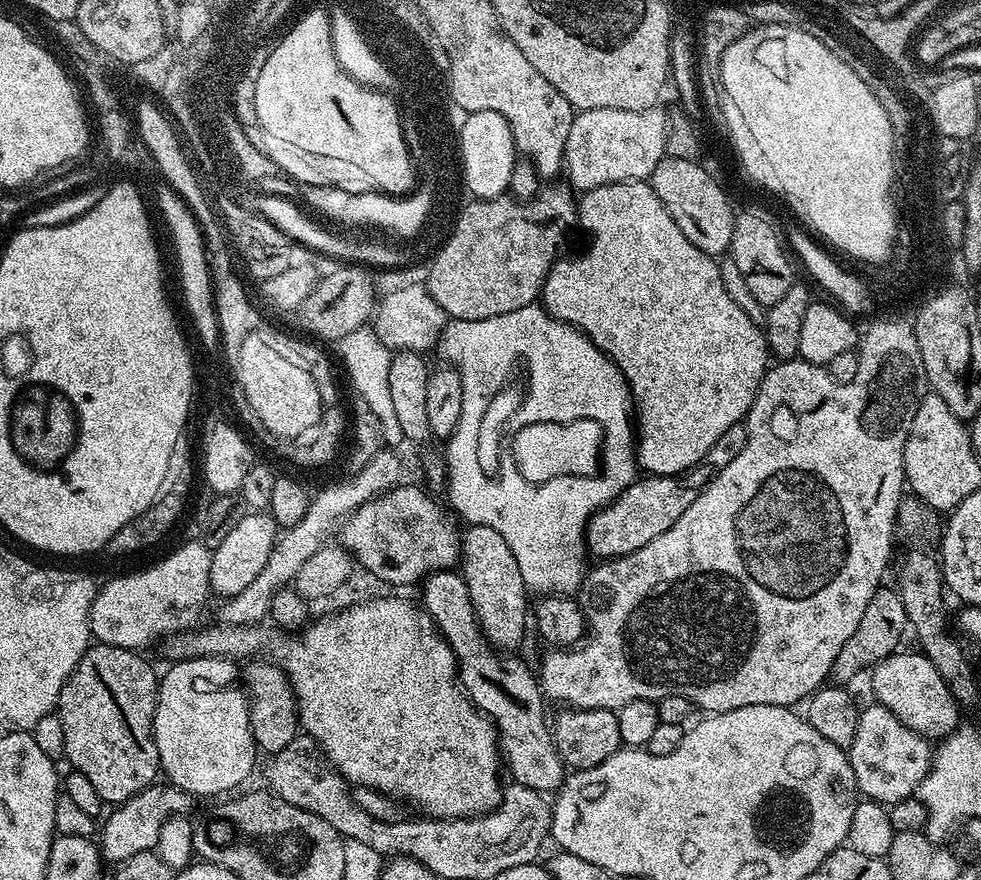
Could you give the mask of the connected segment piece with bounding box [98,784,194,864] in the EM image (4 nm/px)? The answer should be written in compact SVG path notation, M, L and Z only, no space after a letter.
M155 784L144 788L138 794L117 805L113 812L101 825L98 842L101 857L110 864L123 862L126 859L142 852L153 851L158 842L158 833L161 826L171 815L185 815L190 812L194 804L193 797L178 788L169 785Z

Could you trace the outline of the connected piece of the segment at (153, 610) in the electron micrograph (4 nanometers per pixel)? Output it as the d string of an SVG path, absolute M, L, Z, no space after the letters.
M203 542L184 544L153 568L101 583L88 615L91 635L101 644L144 650L155 640L160 642L169 636L199 629L205 623L208 596L213 595L211 561L212 553Z

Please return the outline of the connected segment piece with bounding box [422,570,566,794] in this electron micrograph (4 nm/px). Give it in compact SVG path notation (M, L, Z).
M445 570L433 572L431 576L423 581L424 600L422 607L430 614L430 618L436 623L436 629L440 631L452 647L453 654L456 655L458 665L458 679L472 705L478 711L484 713L496 726L498 733L498 743L502 753L503 763L512 771L511 779L517 784L532 788L536 792L545 794L555 794L564 785L566 775L566 765L560 756L556 743L553 740L553 729L550 727L550 720L544 717L544 704L546 697L540 691L540 682L535 671L532 672L516 657L516 654L505 654L489 644L484 631L480 628L480 623L476 617L474 606L470 602L470 590L466 590L466 582L463 575L456 570Z

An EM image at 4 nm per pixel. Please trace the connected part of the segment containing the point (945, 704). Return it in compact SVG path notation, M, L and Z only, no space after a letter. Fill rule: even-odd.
M897 650L871 669L875 703L886 706L902 726L910 726L929 742L940 742L961 723L961 705L956 701L942 675L920 650ZM960 720L960 721L959 721Z

